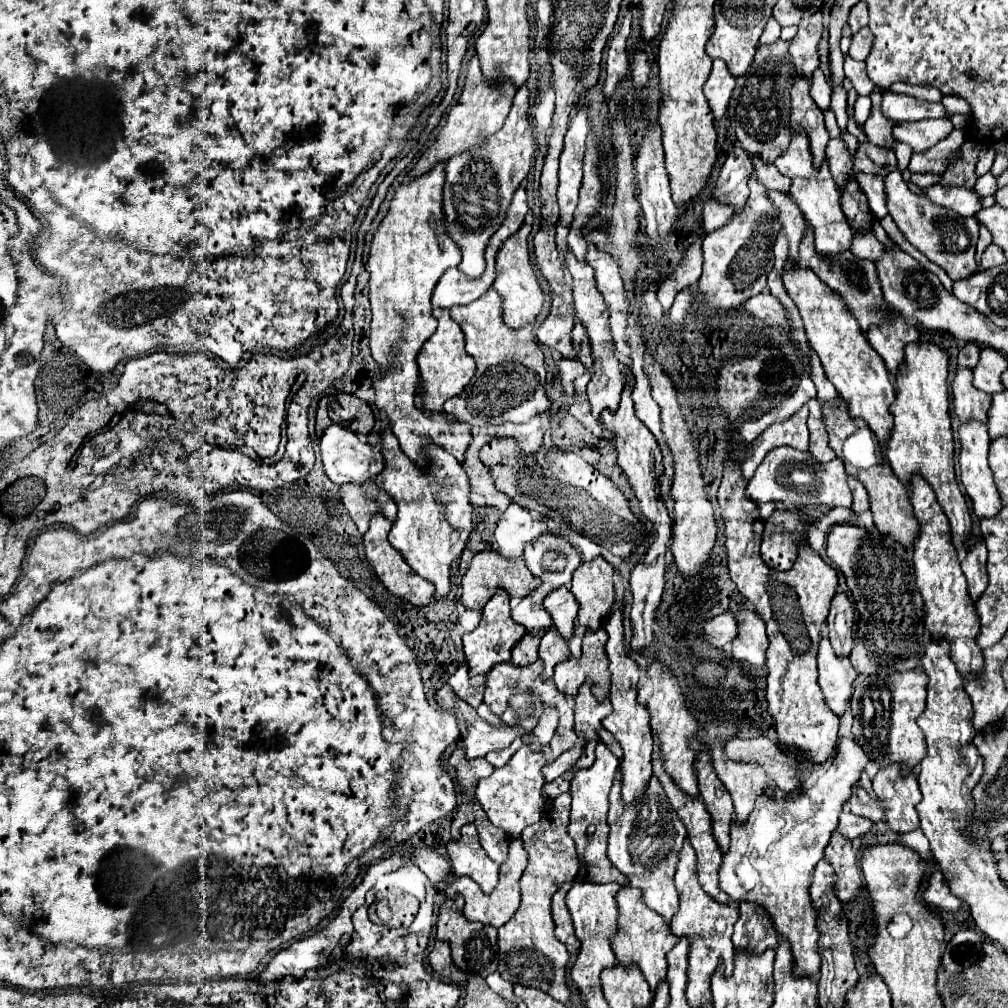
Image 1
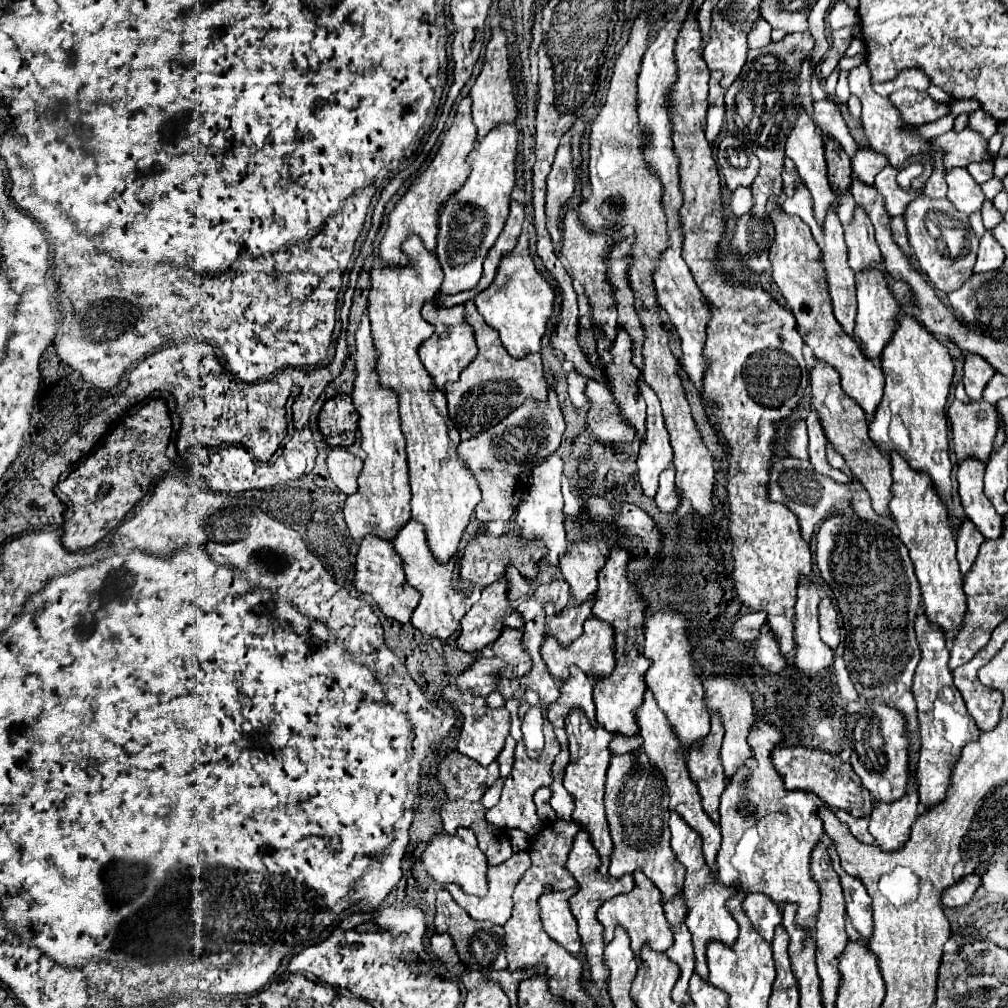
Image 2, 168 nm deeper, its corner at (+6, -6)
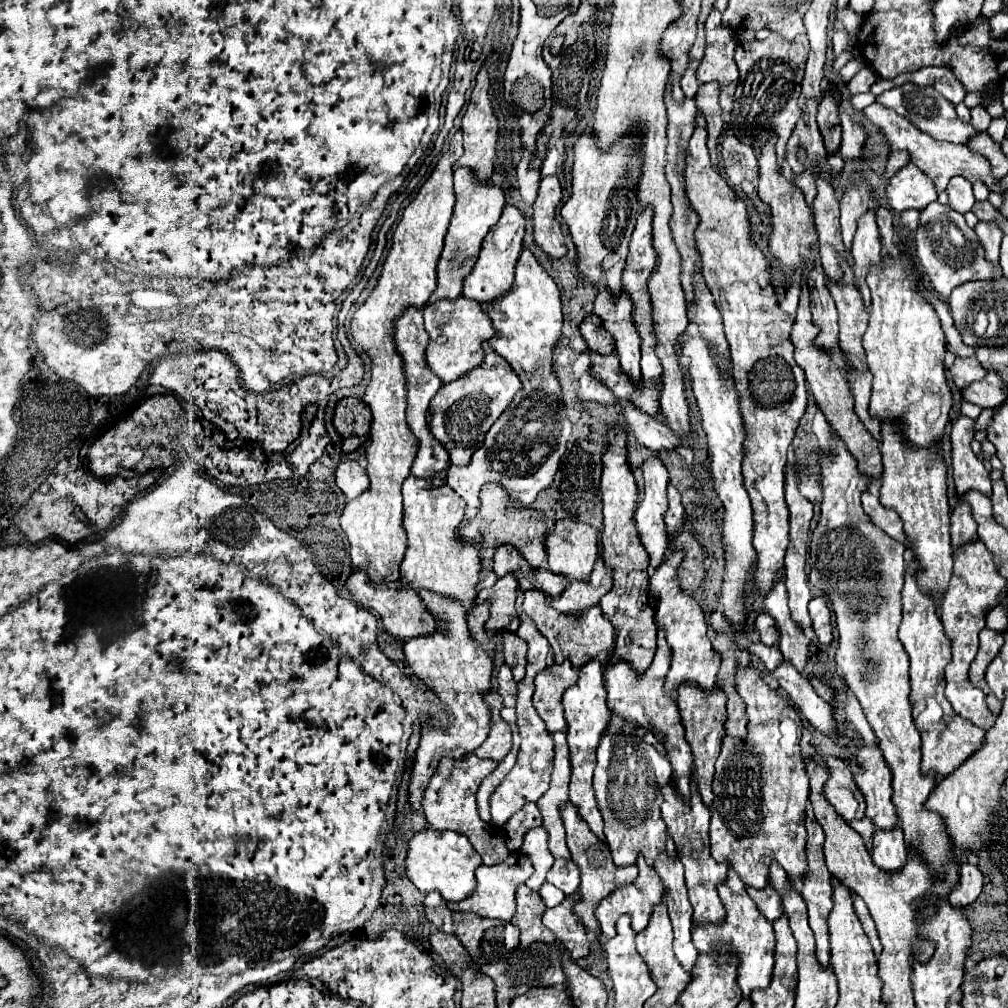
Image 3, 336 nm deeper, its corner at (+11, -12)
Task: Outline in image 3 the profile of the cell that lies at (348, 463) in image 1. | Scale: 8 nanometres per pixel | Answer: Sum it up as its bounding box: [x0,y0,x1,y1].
[335,460,369,500]

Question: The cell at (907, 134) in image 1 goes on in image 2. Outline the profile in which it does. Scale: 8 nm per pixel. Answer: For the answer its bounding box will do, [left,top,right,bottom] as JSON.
[932,128,994,168]

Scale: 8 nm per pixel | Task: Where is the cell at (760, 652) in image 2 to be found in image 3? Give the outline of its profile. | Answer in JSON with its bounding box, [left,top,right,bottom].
[771,660,835,736]

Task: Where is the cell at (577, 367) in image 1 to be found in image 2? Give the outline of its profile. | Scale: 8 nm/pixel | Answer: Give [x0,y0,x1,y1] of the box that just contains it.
[568,372,590,410]

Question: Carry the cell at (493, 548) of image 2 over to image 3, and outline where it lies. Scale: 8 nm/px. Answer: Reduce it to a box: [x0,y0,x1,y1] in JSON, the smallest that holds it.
[459,484,547,570]

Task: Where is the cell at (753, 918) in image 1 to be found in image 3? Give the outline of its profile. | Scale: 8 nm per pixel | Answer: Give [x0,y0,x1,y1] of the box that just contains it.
[747,888,783,922]

